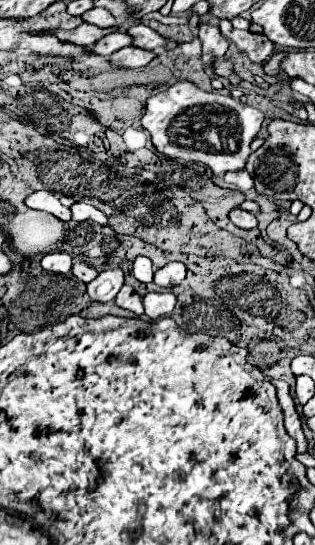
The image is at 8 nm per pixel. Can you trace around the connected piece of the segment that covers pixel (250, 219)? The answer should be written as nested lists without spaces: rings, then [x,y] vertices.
[[[234,209],[230,213],[230,221],[240,229],[254,229],[256,227],[256,215],[242,211],[242,209]]]

